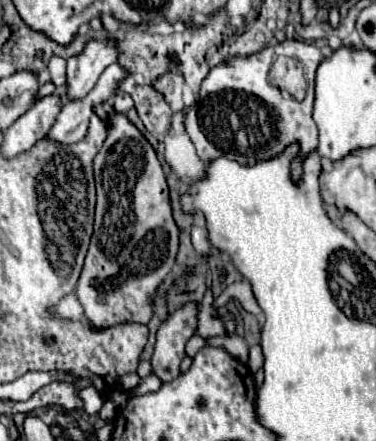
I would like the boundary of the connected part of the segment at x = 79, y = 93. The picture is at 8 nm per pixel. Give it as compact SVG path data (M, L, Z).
M91 39L79 55L67 59L67 87L71 99L85 97L107 65L117 63L119 47L115 39Z

